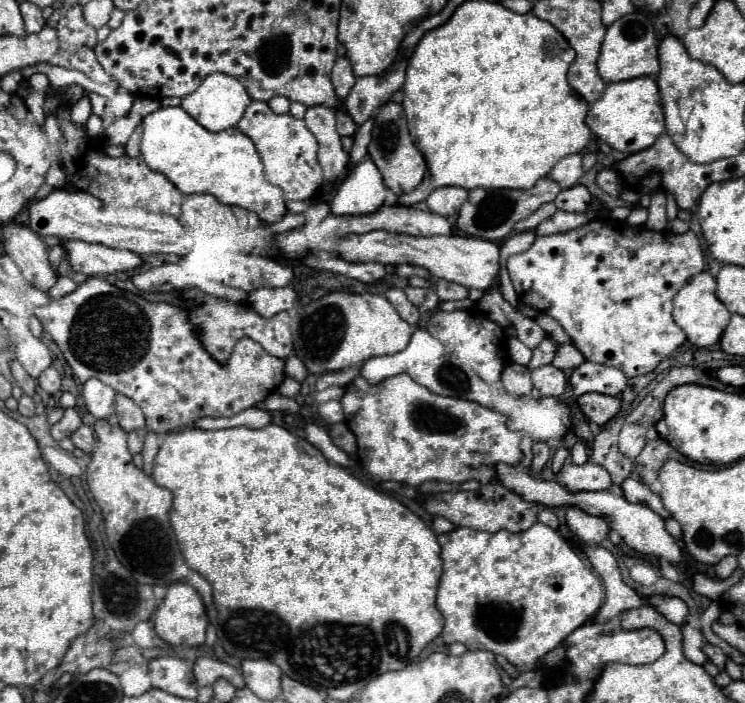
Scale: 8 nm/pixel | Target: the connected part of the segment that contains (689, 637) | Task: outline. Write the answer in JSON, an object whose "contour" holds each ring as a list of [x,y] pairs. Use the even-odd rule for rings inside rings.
{"contour":[[[690,624],[682,626],[682,634],[684,634],[684,654],[694,662],[694,664],[706,664],[708,658],[702,652],[702,644],[704,644],[704,636],[700,630],[692,628]]]}

